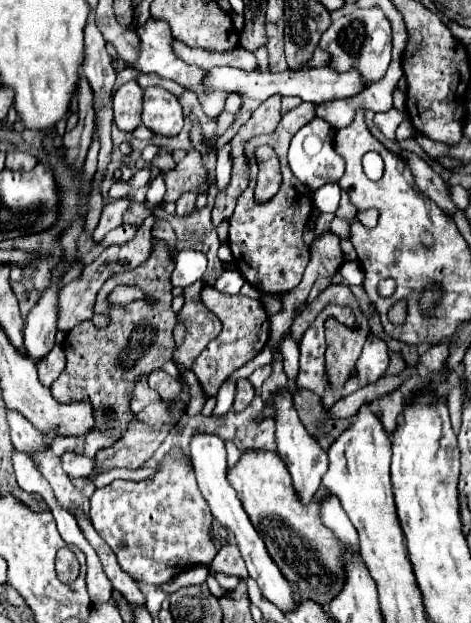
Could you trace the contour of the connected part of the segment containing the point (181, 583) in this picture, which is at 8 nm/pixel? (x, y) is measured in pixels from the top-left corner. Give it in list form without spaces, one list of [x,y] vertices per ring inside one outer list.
[[[193,567],[191,571],[183,571],[179,573],[175,579],[171,579],[169,583],[163,583],[161,589],[171,595],[173,591],[177,591],[179,587],[185,587],[185,585],[199,585],[199,583],[205,583],[207,581],[207,575],[209,575],[209,569],[207,567]]]

